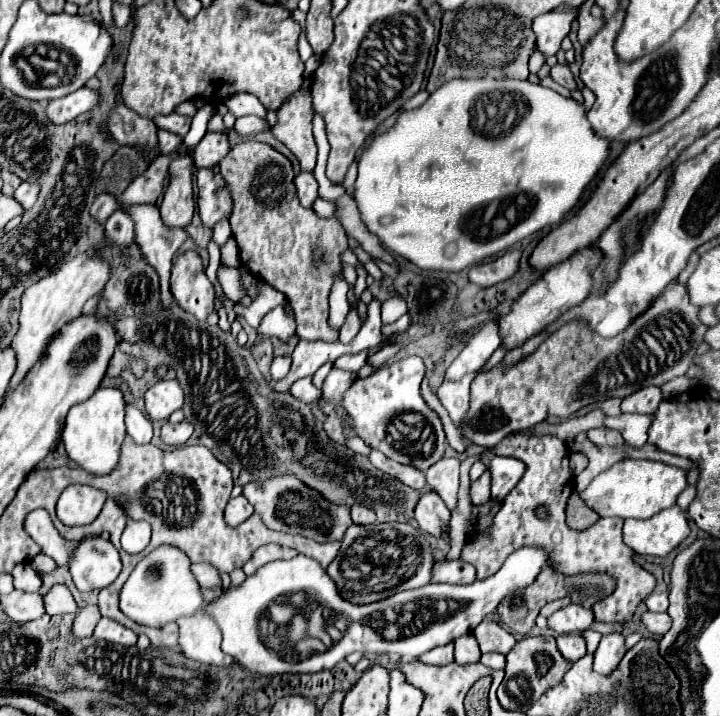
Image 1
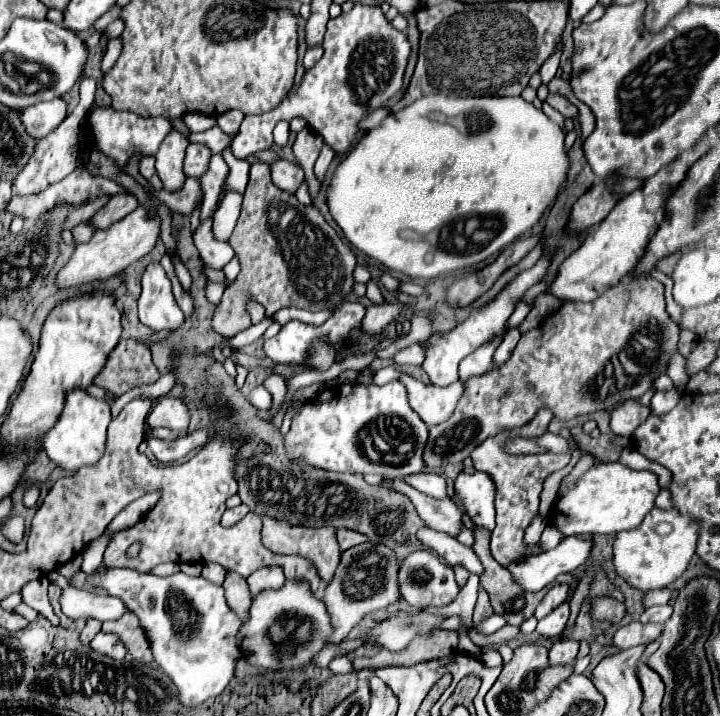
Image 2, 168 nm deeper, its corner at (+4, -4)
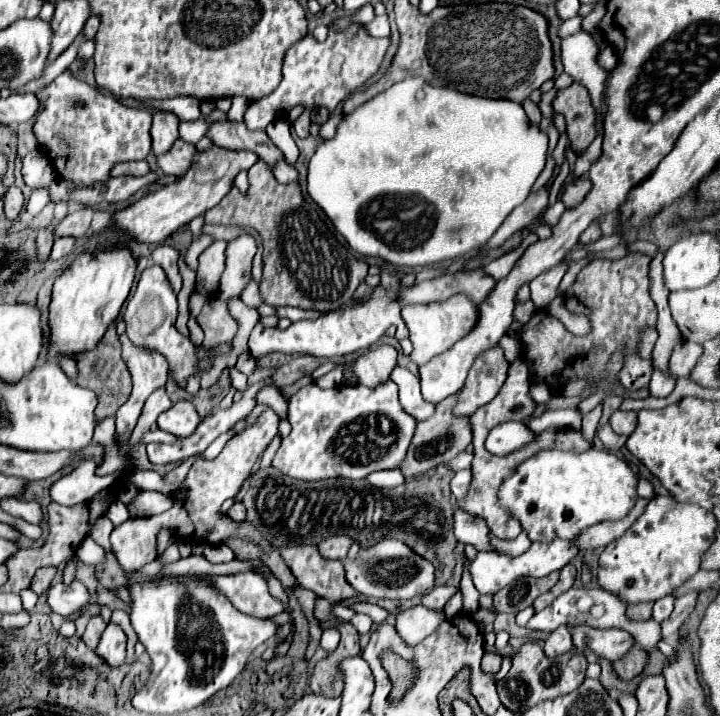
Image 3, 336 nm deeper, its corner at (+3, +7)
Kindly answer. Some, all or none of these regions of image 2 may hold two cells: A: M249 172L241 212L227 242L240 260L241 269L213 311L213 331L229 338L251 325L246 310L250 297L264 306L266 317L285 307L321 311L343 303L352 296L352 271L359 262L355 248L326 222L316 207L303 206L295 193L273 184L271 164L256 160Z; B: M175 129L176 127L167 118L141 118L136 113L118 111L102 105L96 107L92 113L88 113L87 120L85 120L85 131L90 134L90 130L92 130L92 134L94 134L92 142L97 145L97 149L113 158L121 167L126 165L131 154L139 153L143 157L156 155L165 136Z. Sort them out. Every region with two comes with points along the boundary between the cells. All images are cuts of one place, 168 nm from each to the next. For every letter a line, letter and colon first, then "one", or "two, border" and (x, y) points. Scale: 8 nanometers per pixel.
A: one
B: one

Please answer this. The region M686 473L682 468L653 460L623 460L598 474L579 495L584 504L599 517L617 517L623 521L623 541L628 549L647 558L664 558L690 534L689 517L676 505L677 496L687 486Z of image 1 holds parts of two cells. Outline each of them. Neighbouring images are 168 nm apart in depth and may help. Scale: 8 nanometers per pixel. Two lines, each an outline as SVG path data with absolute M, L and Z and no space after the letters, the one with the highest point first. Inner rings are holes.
M623 460L598 474L579 495L599 517L646 520L676 505L677 496L687 486L686 473L682 468L653 460Z
M679 506L665 508L646 520L623 521L623 541L645 557L664 558L690 534L689 517Z

